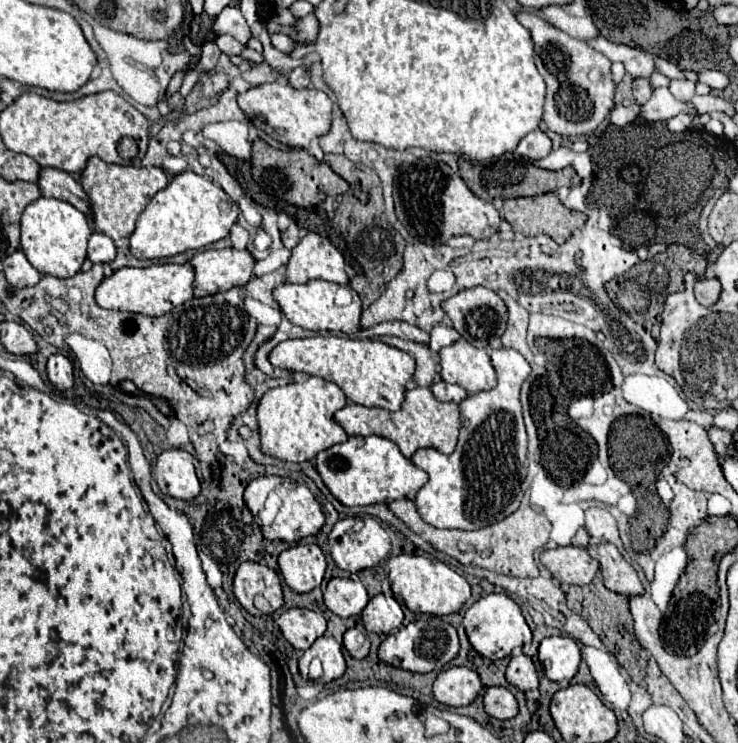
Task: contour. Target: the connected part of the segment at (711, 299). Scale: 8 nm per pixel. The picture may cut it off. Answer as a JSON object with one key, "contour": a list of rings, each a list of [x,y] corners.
{"contour":[[[714,277],[714,279],[700,279],[696,285],[694,285],[694,293],[696,293],[696,299],[706,305],[706,307],[712,307],[718,299],[720,299],[720,281]]]}

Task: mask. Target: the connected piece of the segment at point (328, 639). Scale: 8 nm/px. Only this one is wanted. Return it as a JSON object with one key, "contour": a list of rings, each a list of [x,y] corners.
{"contour":[[[322,635],[320,639],[314,641],[314,645],[306,650],[300,657],[298,668],[301,676],[308,679],[308,667],[310,663],[318,659],[322,663],[322,677],[318,681],[328,683],[344,675],[346,671],[346,661],[342,655],[342,645],[332,637],[332,635]]]}

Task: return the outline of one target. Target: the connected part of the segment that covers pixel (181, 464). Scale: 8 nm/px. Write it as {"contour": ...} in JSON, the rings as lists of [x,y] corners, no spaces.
{"contour":[[[184,449],[162,451],[152,475],[162,495],[170,495],[174,499],[194,499],[200,493],[194,457]]]}

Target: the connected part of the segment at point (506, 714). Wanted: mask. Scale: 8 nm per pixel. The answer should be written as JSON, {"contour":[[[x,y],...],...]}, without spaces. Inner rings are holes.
{"contour":[[[490,687],[484,693],[484,709],[496,719],[512,719],[518,715],[518,701],[506,687]]]}

